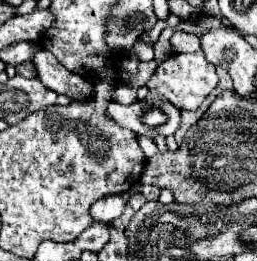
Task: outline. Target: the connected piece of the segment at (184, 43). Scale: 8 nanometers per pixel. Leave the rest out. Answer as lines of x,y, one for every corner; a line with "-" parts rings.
175,31
171,37
171,47
175,53
193,53
199,51
199,37
185,33
185,31

